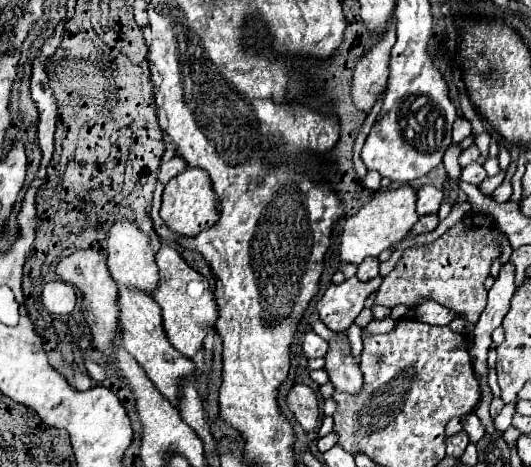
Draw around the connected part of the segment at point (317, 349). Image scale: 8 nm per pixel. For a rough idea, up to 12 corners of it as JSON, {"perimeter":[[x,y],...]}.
{"perimeter":[[314,331],[306,333],[302,351],[308,359],[324,357],[328,343]]}

